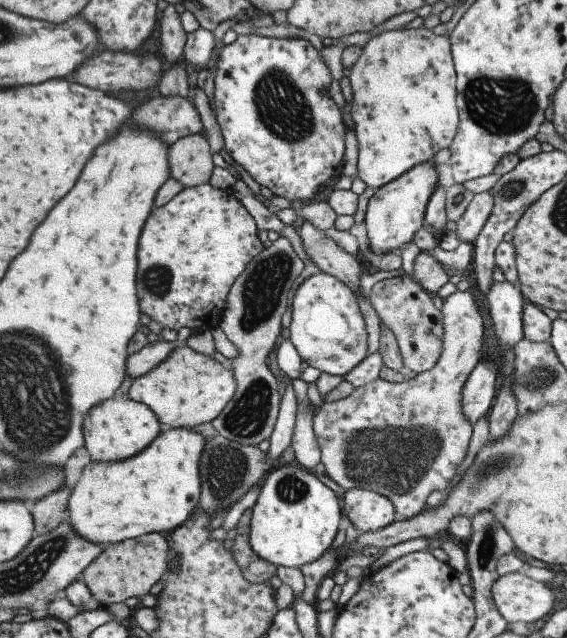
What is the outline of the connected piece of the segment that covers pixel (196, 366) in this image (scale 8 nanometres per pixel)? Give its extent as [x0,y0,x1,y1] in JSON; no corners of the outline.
[126,344,236,428]

